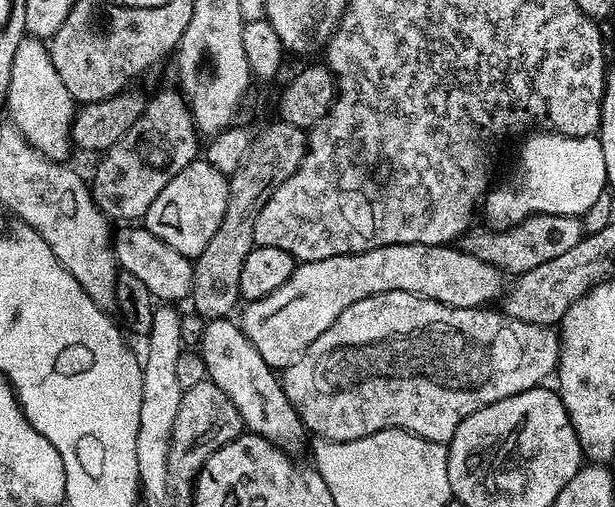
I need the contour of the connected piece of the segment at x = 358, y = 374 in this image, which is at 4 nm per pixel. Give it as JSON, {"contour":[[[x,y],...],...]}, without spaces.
{"contour":[[[393,290],[392,292],[380,292],[368,296],[364,300],[356,300],[356,304],[352,304],[348,308],[344,308],[344,312],[340,312],[340,316],[336,316],[336,320],[331,324],[312,345],[307,346],[306,353],[302,355],[300,360],[296,360],[296,364],[287,366],[285,370],[281,371],[280,381],[284,392],[288,396],[288,400],[292,404],[294,411],[302,417],[302,424],[306,427],[311,435],[317,436],[319,439],[328,442],[347,442],[348,440],[360,440],[364,436],[372,436],[381,430],[408,430],[411,434],[418,434],[422,438],[427,438],[433,442],[441,442],[443,444],[449,443],[450,438],[456,432],[456,428],[460,428],[460,424],[468,416],[472,416],[472,412],[476,412],[480,408],[484,408],[488,404],[496,404],[496,400],[504,400],[508,396],[516,396],[516,392],[524,392],[530,390],[534,386],[541,386],[547,380],[546,377],[553,375],[558,368],[558,351],[560,349],[560,334],[553,326],[541,326],[540,324],[524,324],[524,320],[516,320],[512,316],[503,314],[498,308],[456,308],[455,306],[445,306],[442,302],[437,302],[431,298],[421,298],[418,294],[412,292],[404,292],[403,290]]]}

